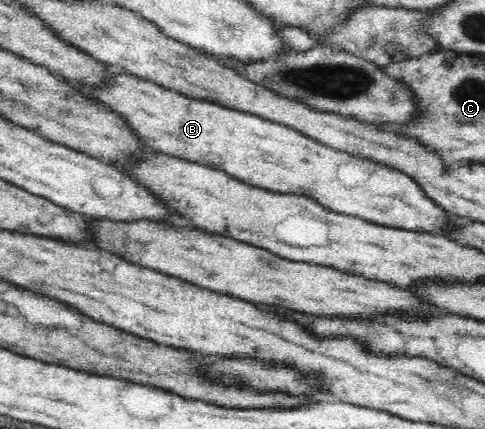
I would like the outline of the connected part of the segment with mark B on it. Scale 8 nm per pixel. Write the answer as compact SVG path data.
M109 69L98 86L87 86L81 80L69 80L59 74L57 76L62 83L68 83L70 87L82 91L88 99L98 101L116 115L120 115L128 123L130 133L134 133L144 146L160 153L213 167L255 188L310 197L333 212L359 217L386 227L438 234L438 231L446 229L449 224L450 214L436 205L411 176L320 144L286 125L248 112L243 113L209 100L168 90L159 84L139 79L122 70L110 71Z

